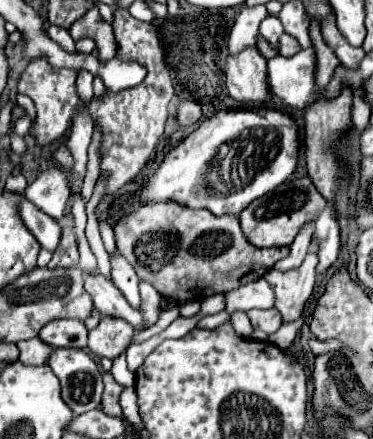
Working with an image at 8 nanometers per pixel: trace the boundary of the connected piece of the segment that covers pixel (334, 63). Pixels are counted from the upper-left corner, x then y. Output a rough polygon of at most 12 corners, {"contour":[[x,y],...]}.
{"contour":[[311,17],[309,35],[317,55],[315,81],[323,91],[341,61],[321,35],[321,21]]}

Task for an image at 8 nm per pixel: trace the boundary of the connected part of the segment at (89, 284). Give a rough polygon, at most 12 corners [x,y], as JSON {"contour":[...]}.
{"contour":[[85,275],[85,289],[103,317],[119,317],[135,331],[143,315],[103,275]]}

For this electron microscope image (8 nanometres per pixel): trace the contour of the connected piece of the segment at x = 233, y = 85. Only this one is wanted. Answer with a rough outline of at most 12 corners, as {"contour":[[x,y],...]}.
{"contour":[[253,47],[227,53],[225,85],[235,101],[261,103],[267,59]]}

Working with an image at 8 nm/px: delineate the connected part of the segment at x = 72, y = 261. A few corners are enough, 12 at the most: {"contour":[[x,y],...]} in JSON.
{"contour":[[71,227],[47,267],[77,267],[79,251]]}

